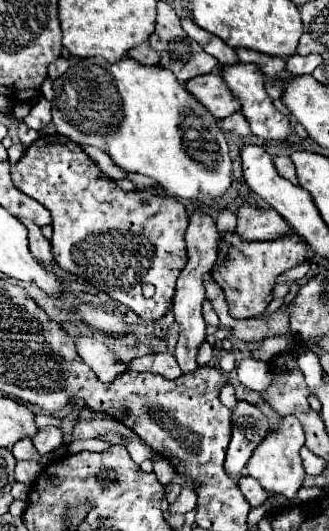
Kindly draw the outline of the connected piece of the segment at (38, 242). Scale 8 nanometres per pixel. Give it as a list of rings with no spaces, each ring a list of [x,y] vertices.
[[[22,219],[22,223],[28,227],[28,241],[30,241],[30,253],[46,267],[52,267],[54,265],[54,257],[50,253],[50,241],[42,235],[40,227],[34,225],[32,221],[28,219]]]

